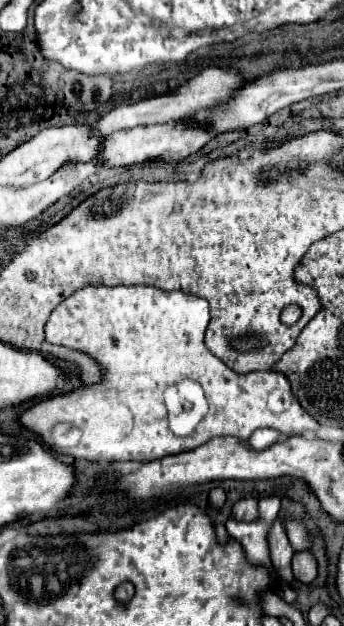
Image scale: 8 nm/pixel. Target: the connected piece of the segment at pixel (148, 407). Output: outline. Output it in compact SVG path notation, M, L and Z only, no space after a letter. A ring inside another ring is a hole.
M87 285L79 291L75 291L71 297L67 297L63 303L59 303L51 317L47 319L45 323L45 339L53 345L63 345L63 347L69 347L69 349L77 349L77 351L83 351L87 353L91 359L95 359L99 363L99 367L103 369L103 379L95 385L85 385L85 387L79 387L79 389L73 389L73 391L67 391L67 393L61 393L61 395L55 395L55 397L47 397L31 407L27 407L21 415L19 415L19 423L21 427L29 429L31 433L39 435L41 437L41 443L45 447L49 447L53 453L59 453L59 455L69 455L69 457L75 457L75 459L87 459L87 461L139 461L139 463L147 463L147 461L155 461L155 459L163 459L167 455L175 455L175 453L183 453L183 451L191 451L203 443L207 443L209 439L213 437L225 437L225 435L231 435L231 437L237 437L241 441L247 441L251 437L251 433L259 427L273 427L273 429L279 429L283 435L299 435L299 433L307 433L307 431L317 431L319 425L315 423L315 419L311 419L311 415L307 415L307 411L303 411L303 407L299 405L297 397L293 395L291 391L291 385L287 381L285 375L281 373L275 373L275 371L251 371L251 373L245 373L245 375L239 375L235 371L231 371L225 363L221 363L203 343L203 337L205 337L205 329L209 325L209 305L205 299L199 299L195 295L187 295L183 291L161 291L157 287L149 287L149 285L117 285L117 287L107 287L107 285ZM173 383L185 383L185 385L193 385L193 383L199 383L205 391L205 397L209 401L209 411L207 415L203 417L203 421L199 423L199 427L187 435L187 437L179 437L175 435L171 429L169 429L169 423L167 423L167 407L163 403L163 393L169 385Z

